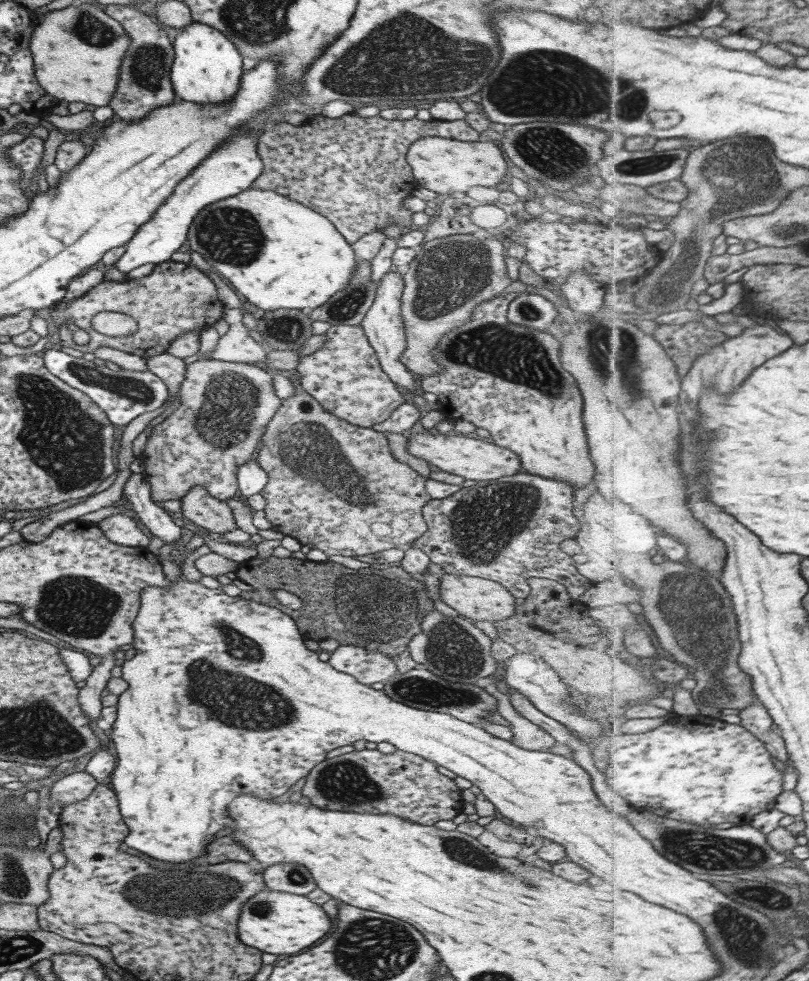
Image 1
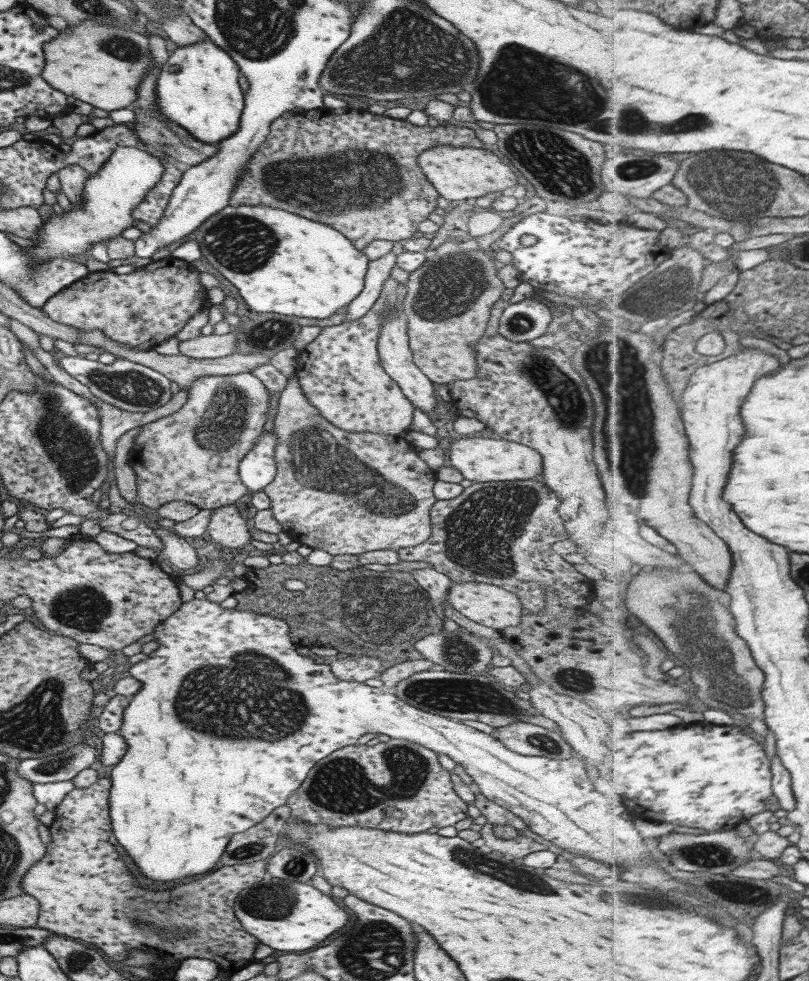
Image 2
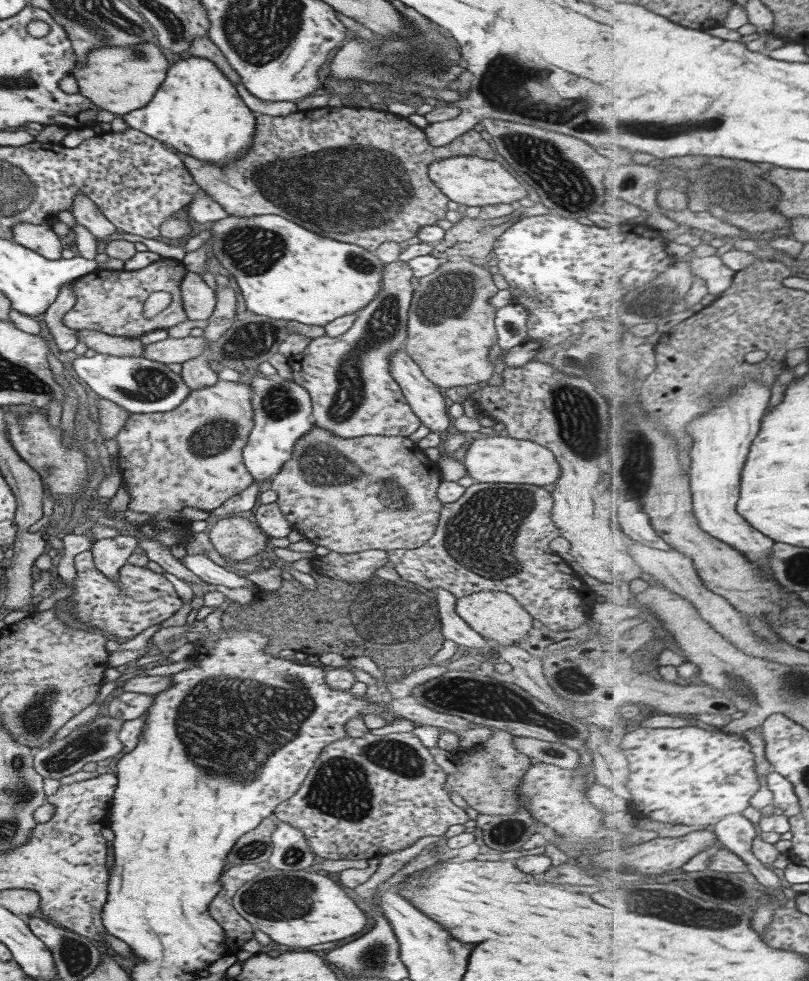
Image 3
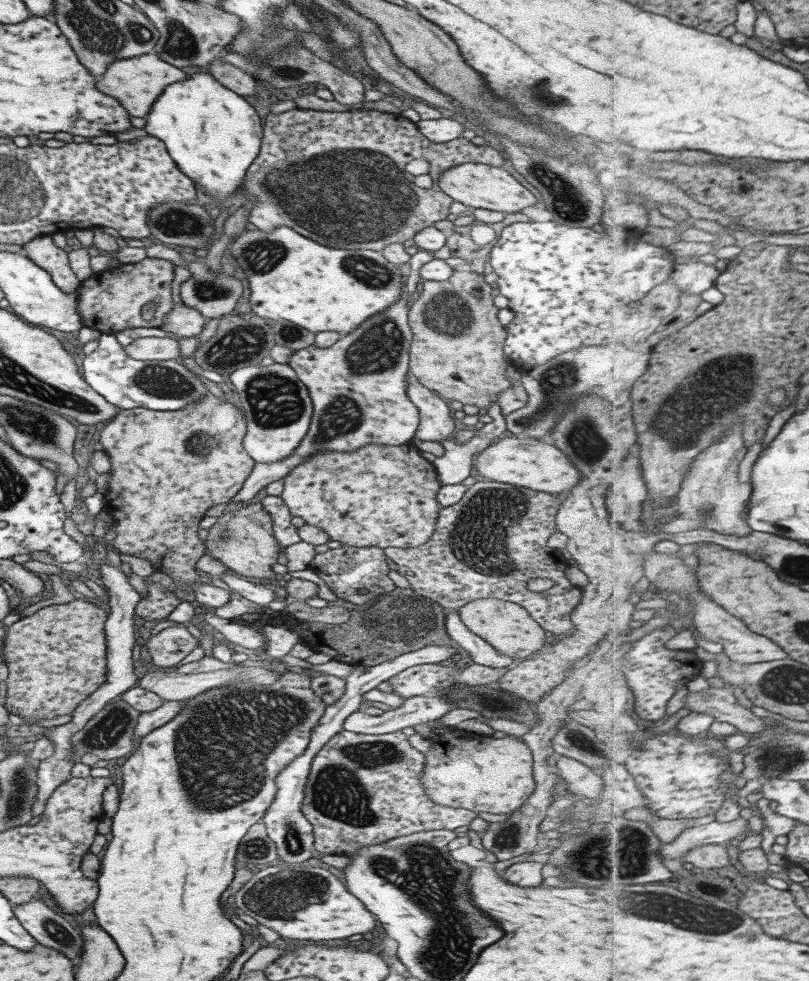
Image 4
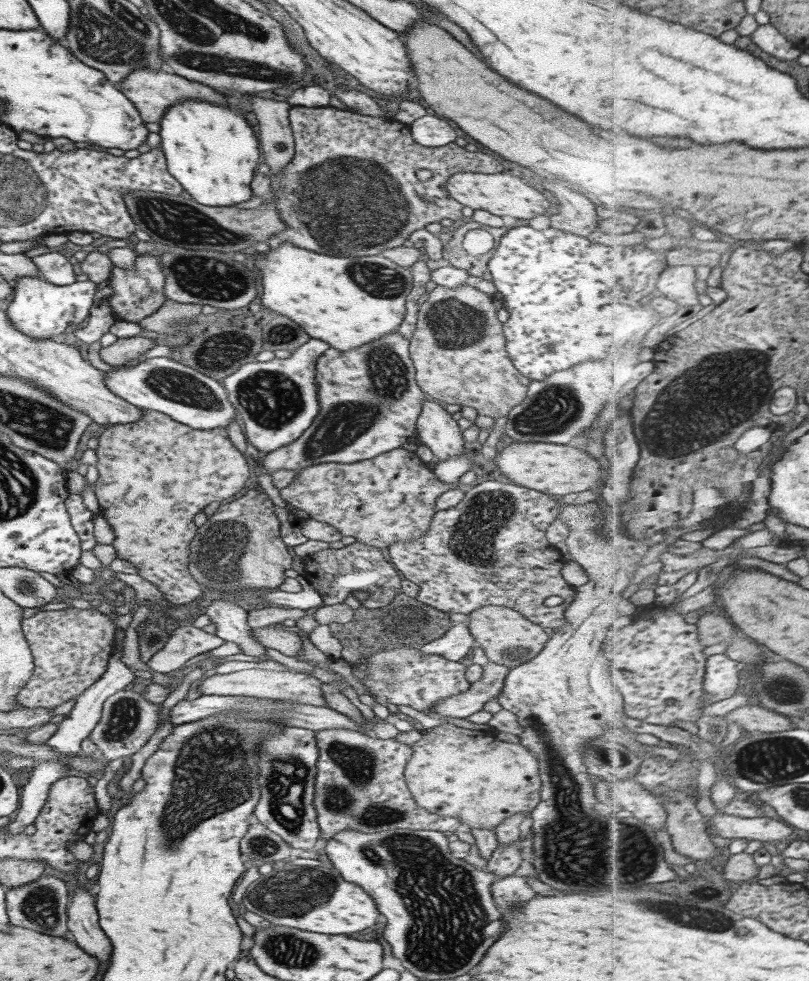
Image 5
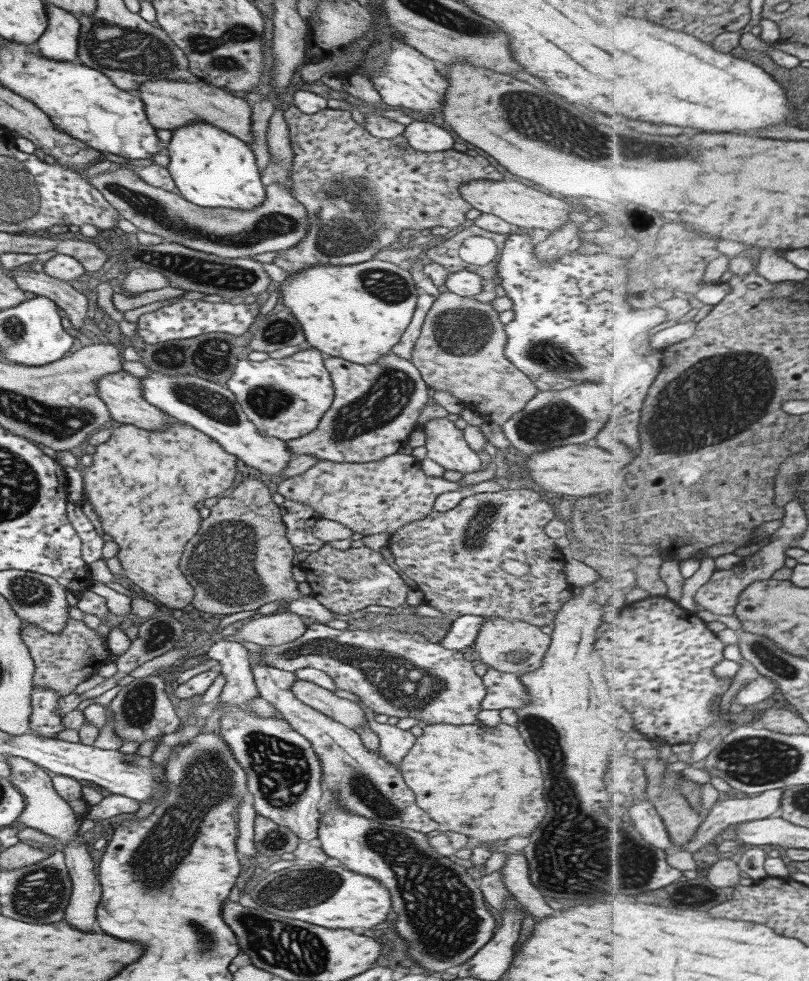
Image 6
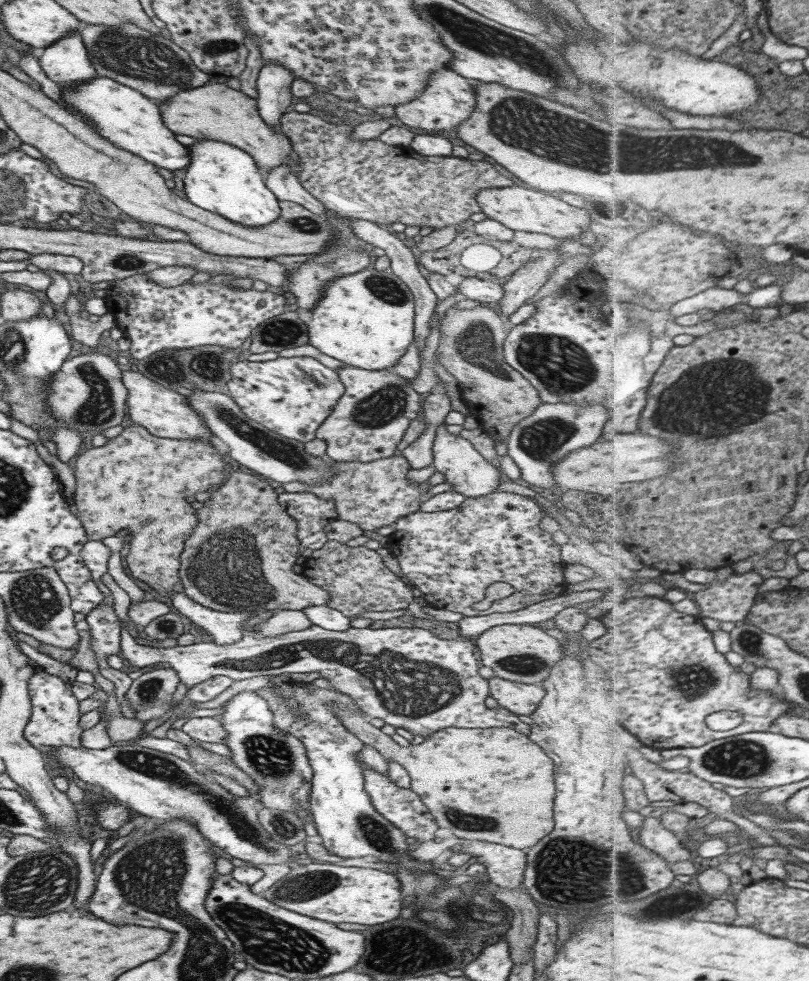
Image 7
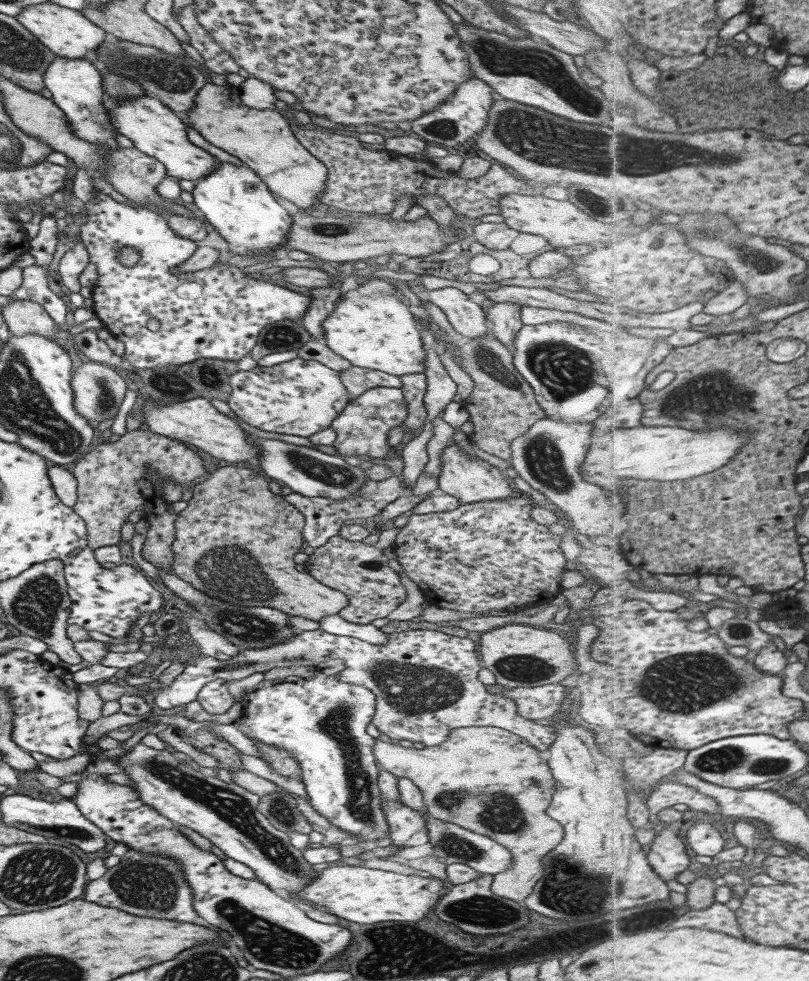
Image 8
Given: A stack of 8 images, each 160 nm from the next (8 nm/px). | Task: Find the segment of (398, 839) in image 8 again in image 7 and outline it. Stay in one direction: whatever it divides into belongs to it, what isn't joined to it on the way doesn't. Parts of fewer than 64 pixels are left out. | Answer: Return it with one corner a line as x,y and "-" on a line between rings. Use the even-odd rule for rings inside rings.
361,762
361,774
363,777
363,788
369,797
375,812
378,812
383,818
386,818
395,828
402,830
404,835
409,838
416,838
417,843
433,839
433,834
438,826
431,816
431,813
425,808
418,794
415,794
409,788
399,788
393,784
385,775
379,774
373,767

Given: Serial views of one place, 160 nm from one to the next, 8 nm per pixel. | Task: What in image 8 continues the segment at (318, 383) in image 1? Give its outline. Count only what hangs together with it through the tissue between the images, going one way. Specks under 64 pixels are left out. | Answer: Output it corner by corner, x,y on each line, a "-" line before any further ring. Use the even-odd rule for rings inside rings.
369,388
349,399
345,408
330,422
330,427
335,431
335,440
330,444
335,452
341,456
368,456
370,458
389,459
393,456
392,448
387,442
387,432
395,426
401,425
407,416
407,405
400,388

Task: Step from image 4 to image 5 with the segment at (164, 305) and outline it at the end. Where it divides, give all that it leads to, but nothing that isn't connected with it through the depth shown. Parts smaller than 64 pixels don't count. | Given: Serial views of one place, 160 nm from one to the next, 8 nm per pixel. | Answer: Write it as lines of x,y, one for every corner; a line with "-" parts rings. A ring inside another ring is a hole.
136,255
134,267
129,270
114,266
108,274
108,284
113,294
106,298
112,316
118,320
137,323
153,314
166,299
163,292
164,282
164,272
158,257
154,255

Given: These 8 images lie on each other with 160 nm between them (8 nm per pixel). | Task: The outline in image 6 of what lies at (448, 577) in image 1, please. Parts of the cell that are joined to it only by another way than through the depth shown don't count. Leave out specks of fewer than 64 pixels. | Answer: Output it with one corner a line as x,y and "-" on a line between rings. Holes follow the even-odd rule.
485,617
476,632
470,651
477,652
479,662
498,670
499,672
515,673
517,675
534,671
540,666
550,646
550,635
541,632
538,626
514,619
500,617

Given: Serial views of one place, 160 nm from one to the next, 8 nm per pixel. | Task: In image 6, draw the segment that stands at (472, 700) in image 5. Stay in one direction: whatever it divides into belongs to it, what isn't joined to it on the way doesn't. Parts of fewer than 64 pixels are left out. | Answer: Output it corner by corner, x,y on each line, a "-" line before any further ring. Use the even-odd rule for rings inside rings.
487,666
485,674
480,679
485,689
479,703
482,710
500,711
504,708
519,710
530,703
530,696
515,673
499,672

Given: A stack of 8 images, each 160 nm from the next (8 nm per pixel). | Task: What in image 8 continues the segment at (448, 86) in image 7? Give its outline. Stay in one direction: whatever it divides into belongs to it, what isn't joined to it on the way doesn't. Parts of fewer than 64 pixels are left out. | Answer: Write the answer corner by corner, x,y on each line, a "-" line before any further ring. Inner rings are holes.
471,77
465,82
459,83
453,94
445,99
443,104
439,104
435,110
409,121
411,131
426,143
449,149
449,152
450,149
453,151
454,146
462,144
470,138
474,139
483,130
483,126
487,124
489,108
493,106
494,96
490,86
487,86
482,80

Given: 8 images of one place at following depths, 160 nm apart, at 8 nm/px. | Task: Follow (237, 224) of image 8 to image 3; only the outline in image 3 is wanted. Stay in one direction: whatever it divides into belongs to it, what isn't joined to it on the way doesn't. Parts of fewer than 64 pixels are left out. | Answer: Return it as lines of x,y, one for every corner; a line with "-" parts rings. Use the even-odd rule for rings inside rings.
193,55
171,62
149,103
120,118
129,128
161,141
163,146
219,168
245,156
256,126
255,114
245,106
219,67
209,59

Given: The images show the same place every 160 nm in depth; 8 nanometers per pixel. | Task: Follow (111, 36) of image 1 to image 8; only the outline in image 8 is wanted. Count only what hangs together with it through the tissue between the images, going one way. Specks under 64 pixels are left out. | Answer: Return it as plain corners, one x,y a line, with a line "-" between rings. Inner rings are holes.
205,83
195,94
193,103
195,103
193,110
189,110
183,117
185,126
193,127
193,130
197,131
209,144
239,159
242,165
261,179
261,182
271,192
274,192
279,198
292,202
299,210
309,210
315,201
318,202
318,196
325,185
325,178
327,178
325,166
312,154
309,154
309,151
303,149
293,137
288,115
280,115
275,108
272,110
248,108
240,102
238,91
226,85
219,86
213,83

